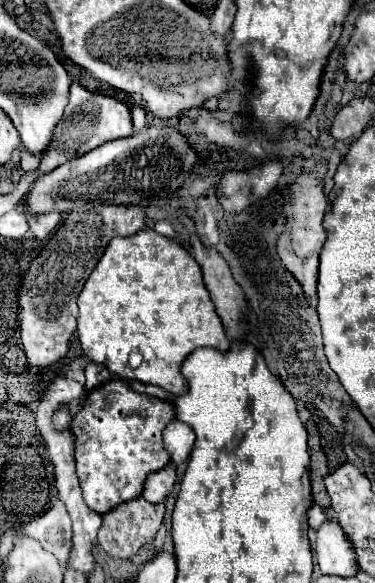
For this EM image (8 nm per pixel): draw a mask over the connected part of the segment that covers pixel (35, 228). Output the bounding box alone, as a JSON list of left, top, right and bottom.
[30,213,60,239]

